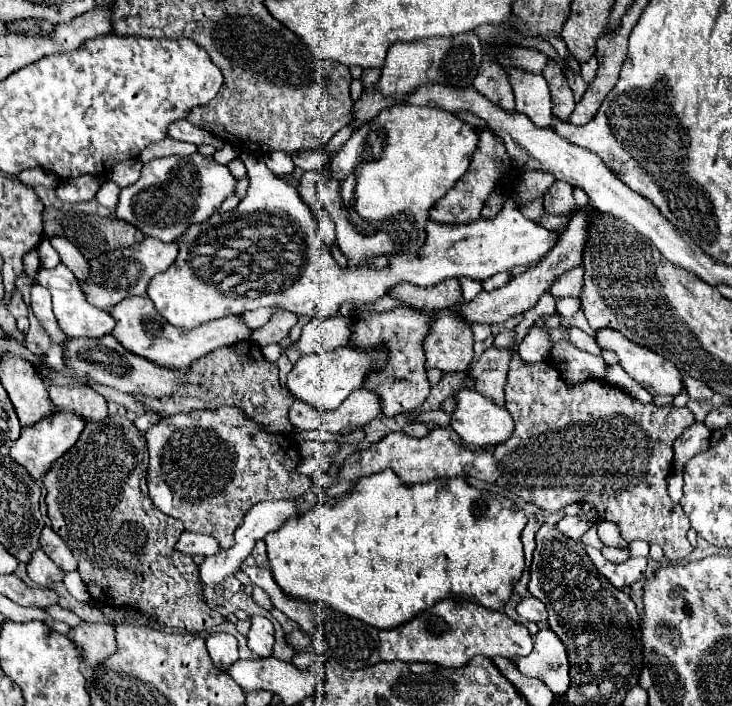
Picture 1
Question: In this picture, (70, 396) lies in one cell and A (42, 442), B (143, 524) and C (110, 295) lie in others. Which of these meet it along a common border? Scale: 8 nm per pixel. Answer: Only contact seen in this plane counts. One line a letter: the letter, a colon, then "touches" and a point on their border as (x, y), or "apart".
A: touches (73, 413)
B: touches (97, 421)
C: apart

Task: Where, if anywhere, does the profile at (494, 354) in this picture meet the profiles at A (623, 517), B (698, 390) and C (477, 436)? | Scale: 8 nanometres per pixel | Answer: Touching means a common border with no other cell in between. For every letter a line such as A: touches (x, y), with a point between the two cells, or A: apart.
A: touches (505, 378)
B: apart
C: touches (487, 396)

